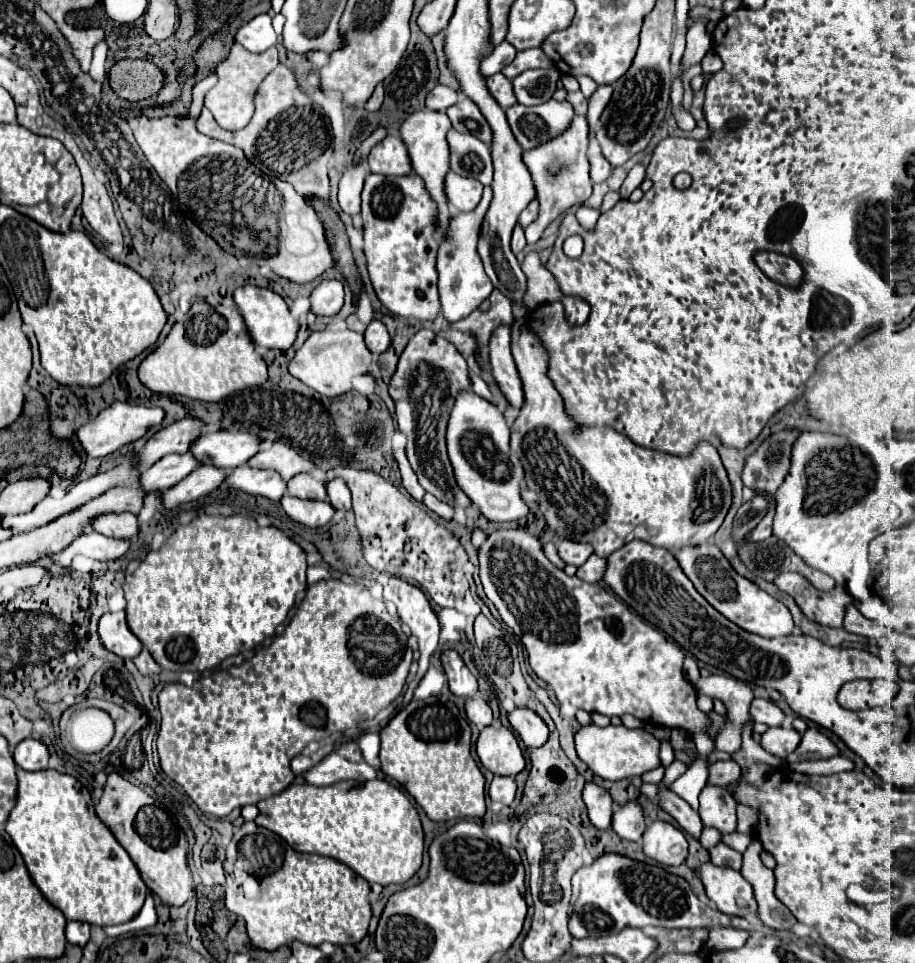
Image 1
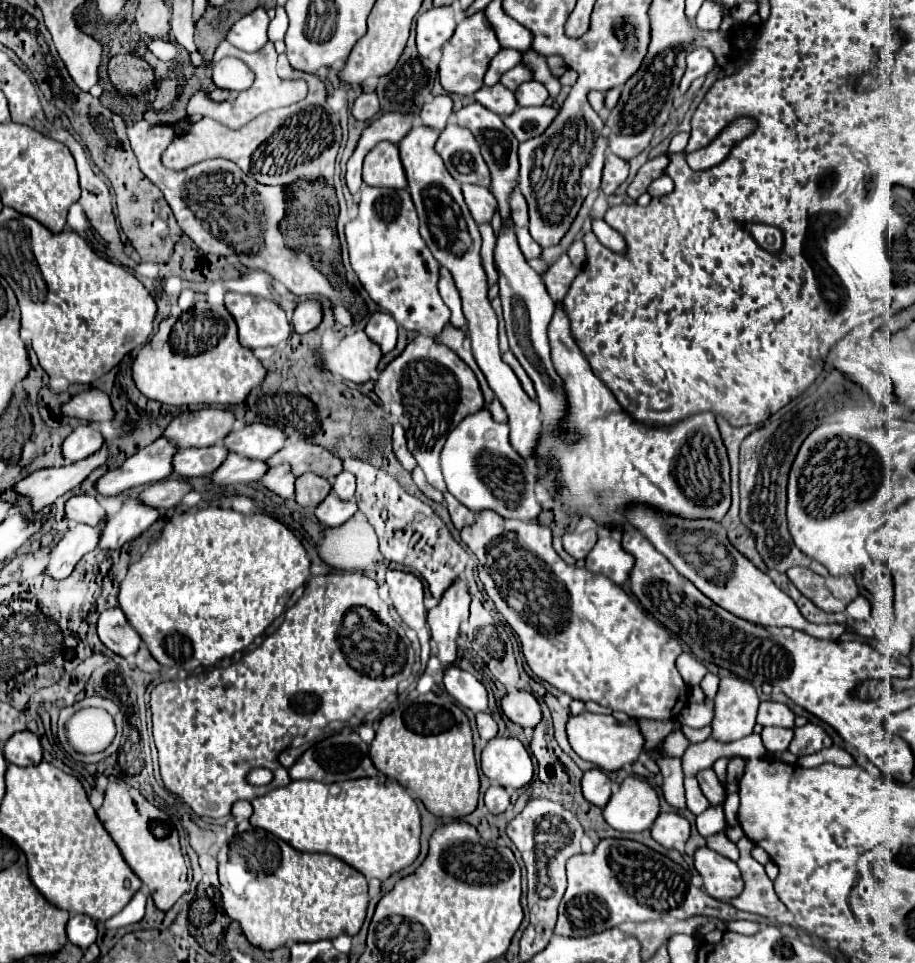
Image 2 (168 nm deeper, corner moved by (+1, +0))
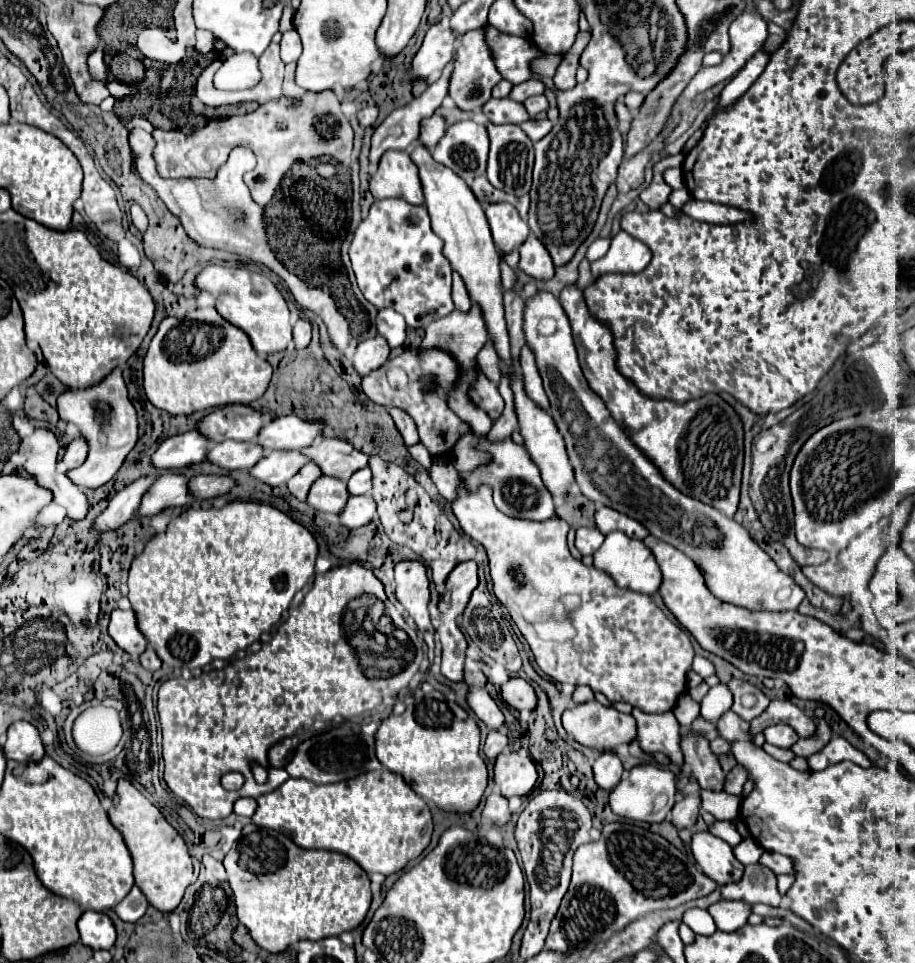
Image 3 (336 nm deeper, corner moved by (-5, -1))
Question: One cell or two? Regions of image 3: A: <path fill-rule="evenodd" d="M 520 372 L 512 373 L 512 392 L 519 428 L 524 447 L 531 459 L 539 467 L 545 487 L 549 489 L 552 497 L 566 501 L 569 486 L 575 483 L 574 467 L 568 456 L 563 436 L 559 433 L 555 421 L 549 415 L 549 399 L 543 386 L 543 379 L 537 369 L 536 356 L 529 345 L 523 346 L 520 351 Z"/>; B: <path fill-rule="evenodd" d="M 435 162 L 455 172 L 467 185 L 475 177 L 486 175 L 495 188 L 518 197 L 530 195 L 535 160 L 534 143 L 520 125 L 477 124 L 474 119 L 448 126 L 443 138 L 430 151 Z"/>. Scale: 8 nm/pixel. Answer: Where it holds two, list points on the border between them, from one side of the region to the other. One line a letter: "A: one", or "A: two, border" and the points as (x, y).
A: two, border (520, 372), (519, 376), (523, 393), (540, 408), (547, 411)
B: two, border (486, 126), (489, 139), (486, 174)

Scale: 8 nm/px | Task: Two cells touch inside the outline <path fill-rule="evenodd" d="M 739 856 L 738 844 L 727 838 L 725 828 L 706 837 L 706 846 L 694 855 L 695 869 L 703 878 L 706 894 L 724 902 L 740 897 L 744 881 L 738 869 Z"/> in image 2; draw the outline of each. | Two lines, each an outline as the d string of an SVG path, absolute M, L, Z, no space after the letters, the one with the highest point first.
M722 828L718 833L706 837L706 847L715 851L718 855L730 859L730 861L738 862L740 851L738 844L732 843L727 838L726 829Z
M703 846L694 855L696 872L703 878L704 890L713 899L730 902L743 893L744 881L738 862L730 861Z

